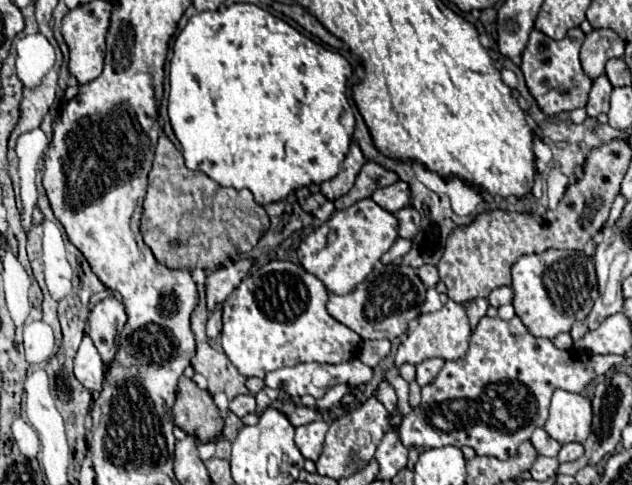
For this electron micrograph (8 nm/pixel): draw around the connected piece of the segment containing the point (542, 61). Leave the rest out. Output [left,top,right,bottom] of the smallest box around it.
[522,28,592,116]

